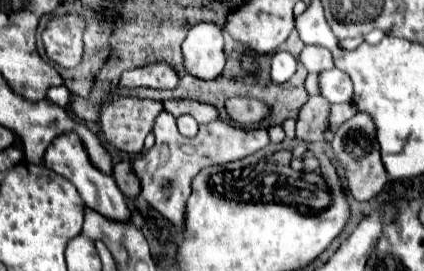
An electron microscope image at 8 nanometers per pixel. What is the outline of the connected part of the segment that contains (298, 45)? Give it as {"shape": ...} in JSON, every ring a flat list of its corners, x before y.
{"shape":[[294,28,284,43,284,49,290,52,292,55,300,55,304,48,304,43,300,39,299,33,296,28]]}

